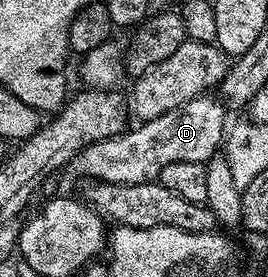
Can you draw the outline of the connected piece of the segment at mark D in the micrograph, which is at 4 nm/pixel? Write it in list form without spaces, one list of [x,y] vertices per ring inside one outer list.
[[[215,96],[195,97],[166,115],[158,115],[158,119],[143,122],[139,126],[141,129],[129,128],[117,137],[84,146],[76,157],[74,169],[84,177],[92,177],[88,179],[93,182],[133,185],[156,181],[162,169],[175,161],[206,163],[217,156],[225,144],[224,113],[225,106]]]

